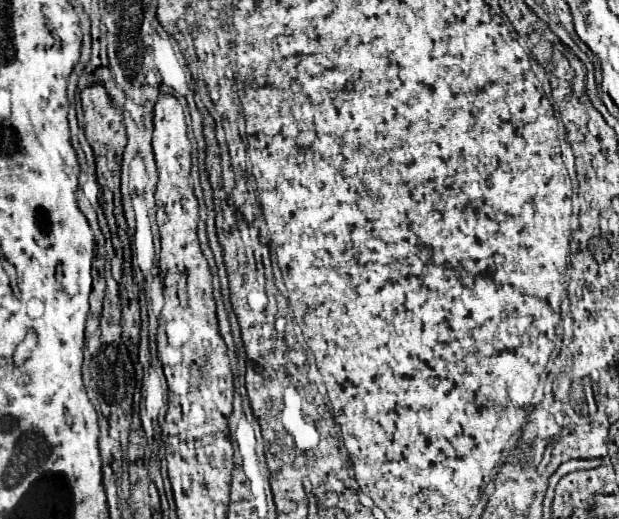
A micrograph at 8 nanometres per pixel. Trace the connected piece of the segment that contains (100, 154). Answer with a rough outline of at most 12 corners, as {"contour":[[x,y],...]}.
{"contour":[[106,88],[82,92],[84,132],[98,178],[120,204],[122,114]]}

